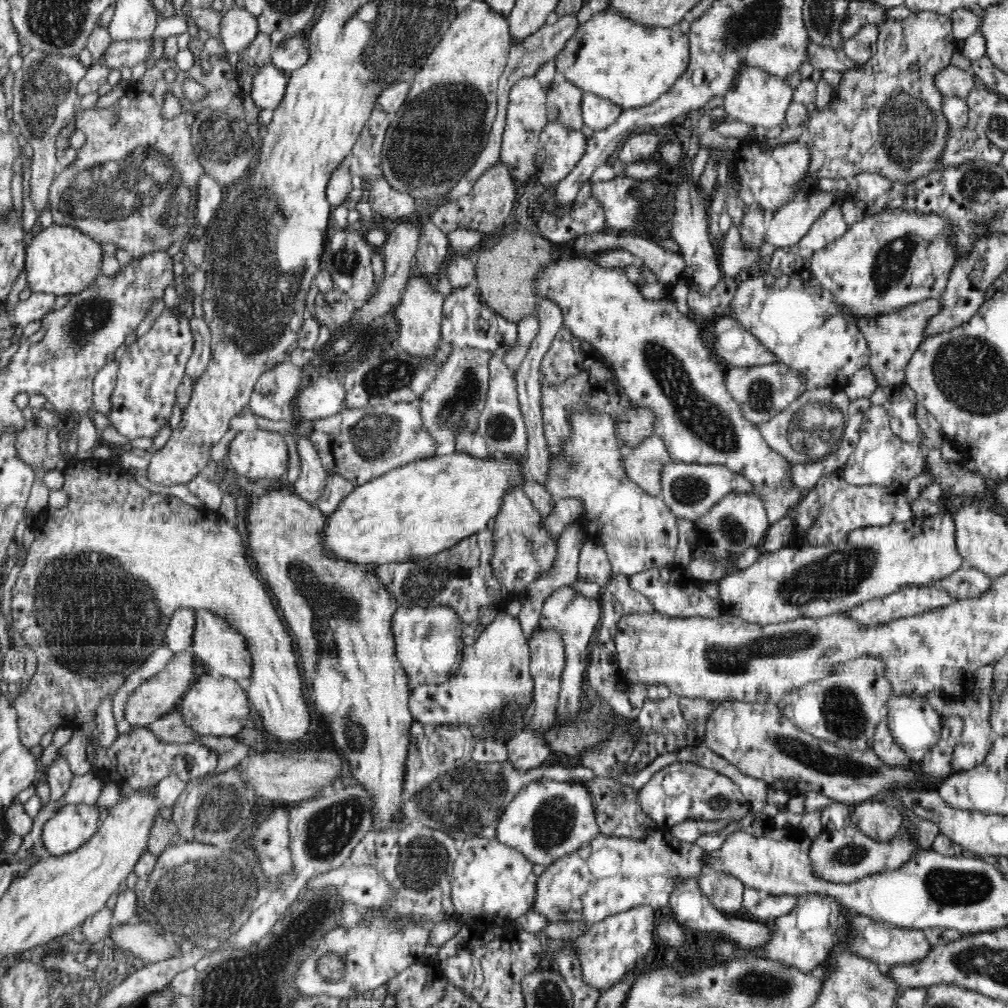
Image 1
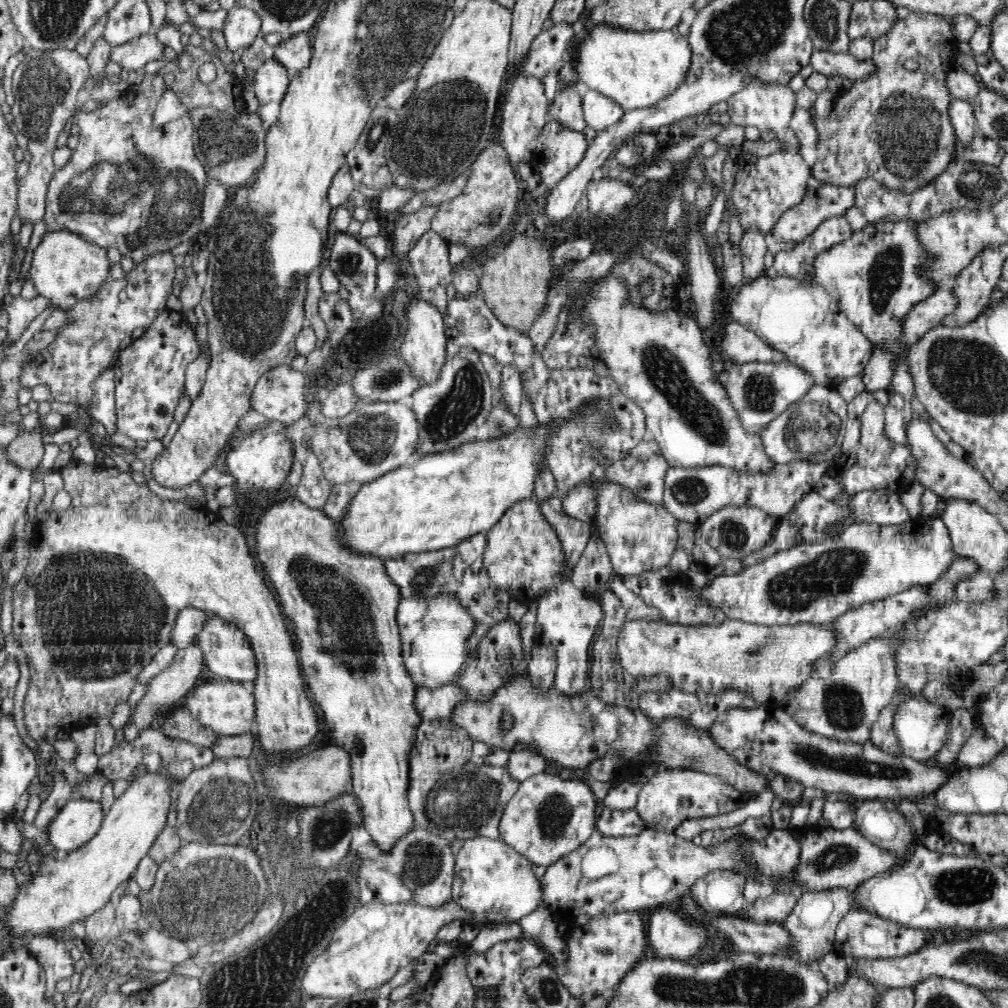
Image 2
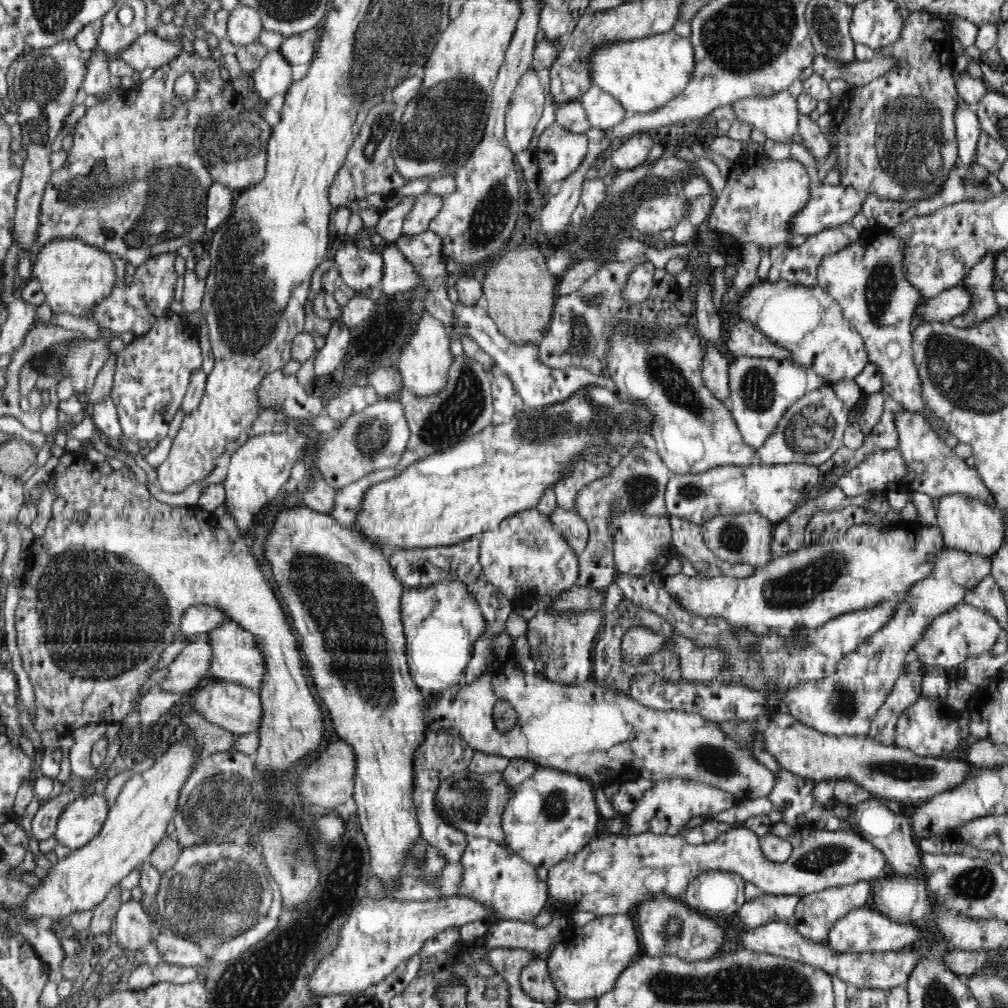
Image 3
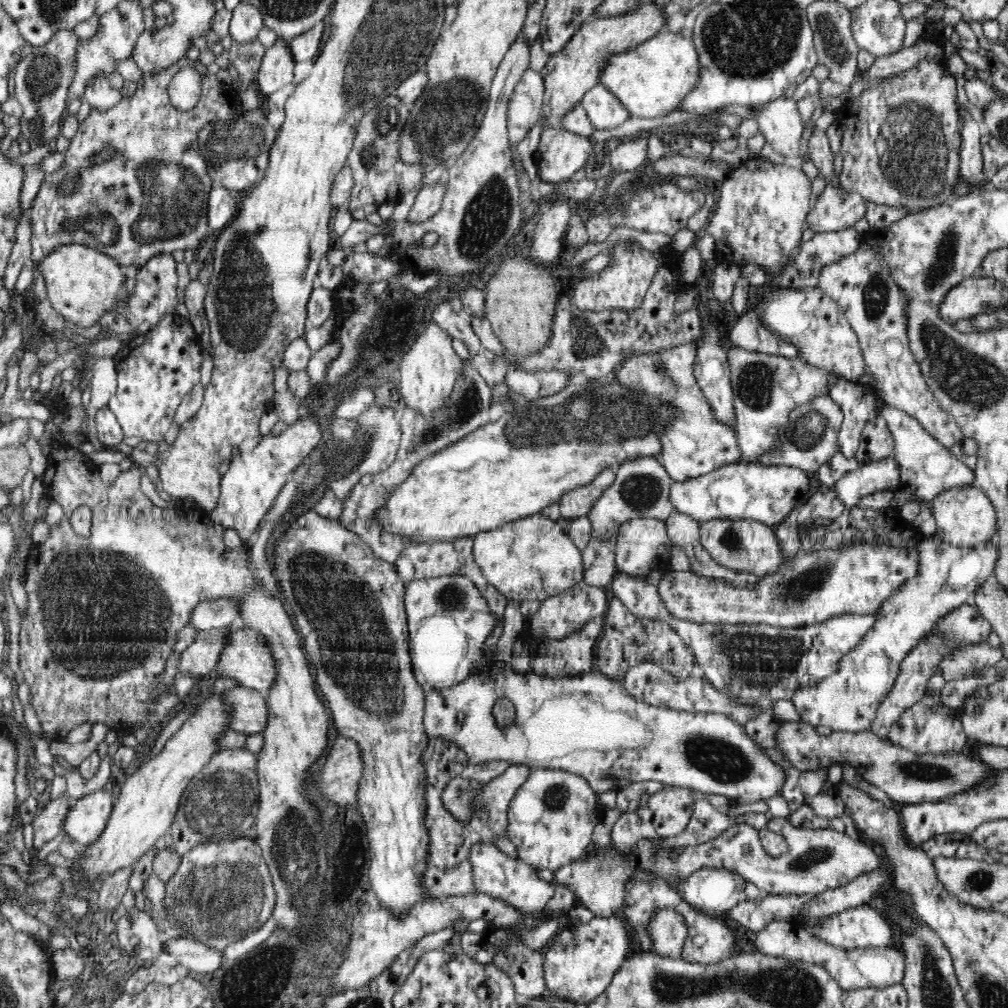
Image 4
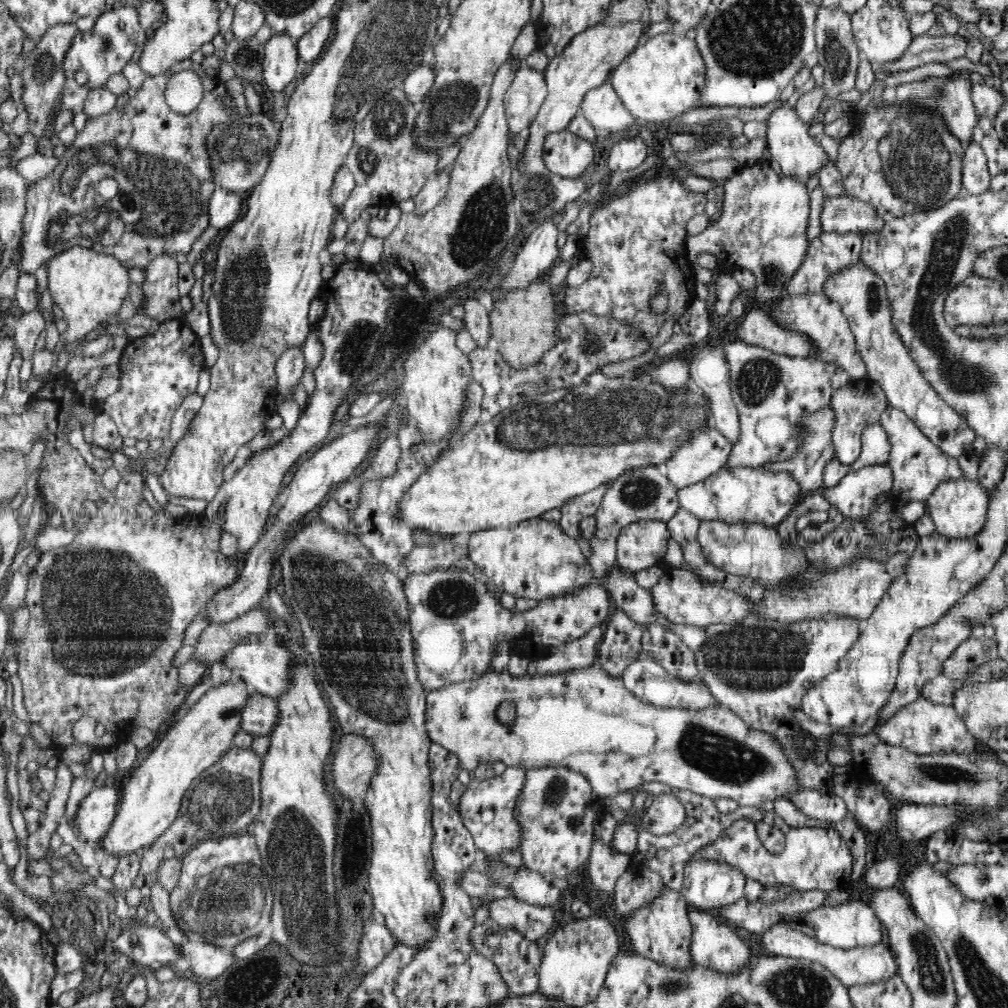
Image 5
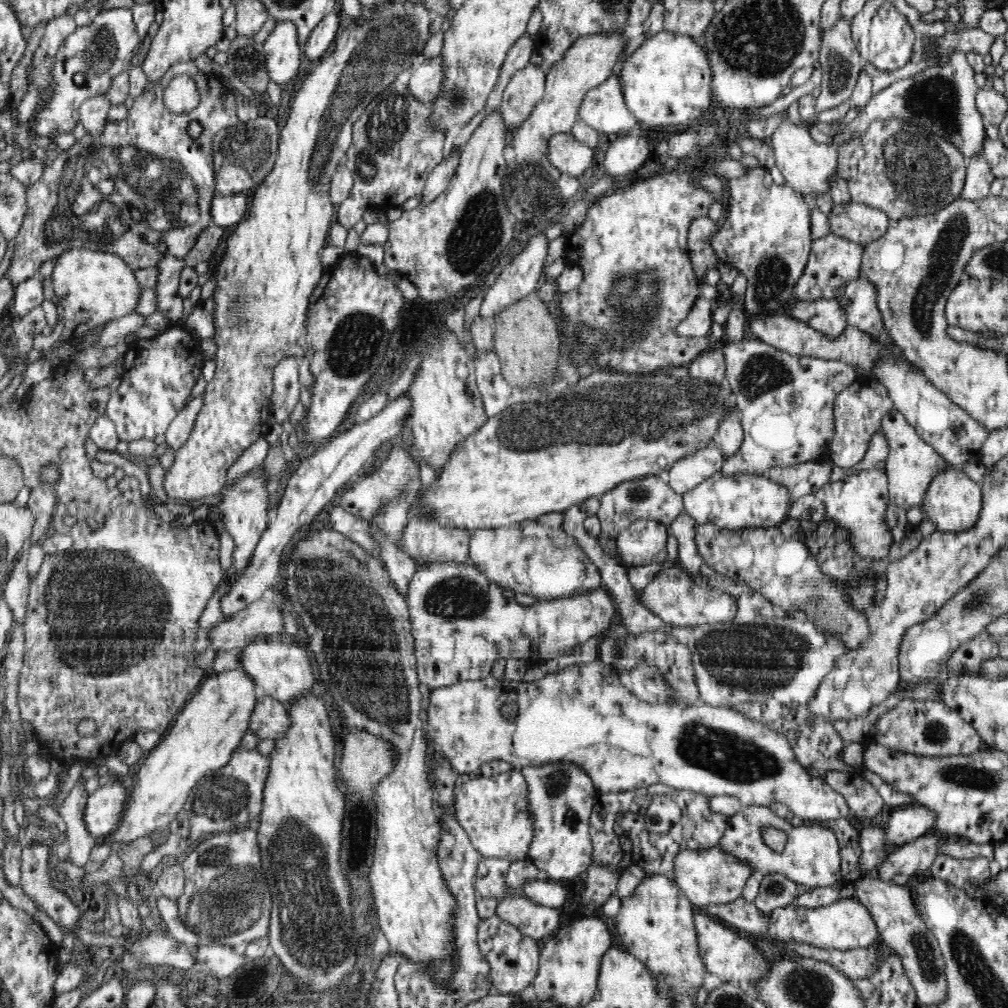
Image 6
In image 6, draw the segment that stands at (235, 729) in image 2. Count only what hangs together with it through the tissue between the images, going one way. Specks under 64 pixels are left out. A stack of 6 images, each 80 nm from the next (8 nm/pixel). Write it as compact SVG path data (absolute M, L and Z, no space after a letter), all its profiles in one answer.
M259 693L247 719L248 728L261 739L275 740L289 725L286 707L279 700Z

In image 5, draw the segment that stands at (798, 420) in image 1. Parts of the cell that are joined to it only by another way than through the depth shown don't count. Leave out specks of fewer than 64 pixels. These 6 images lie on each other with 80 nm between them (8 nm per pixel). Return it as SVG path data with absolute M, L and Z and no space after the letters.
M824 406L820 409L822 409L822 412L818 412L818 414L810 416L810 418L804 418L804 424L810 428L810 434L806 436L806 442L798 450L798 454L792 460L788 458L784 462L766 462L763 466L764 470L786 471L788 474L793 474L797 482L800 482L803 494L810 494L810 492L818 490L823 485L824 468L835 456L831 435L834 430L834 424L836 424L836 415L834 415L834 411L831 408Z

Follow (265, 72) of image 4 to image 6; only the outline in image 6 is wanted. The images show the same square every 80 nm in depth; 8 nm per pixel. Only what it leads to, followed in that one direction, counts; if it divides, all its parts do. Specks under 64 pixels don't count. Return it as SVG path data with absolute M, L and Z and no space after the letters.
M277 24L263 42L263 49L270 81L273 80L282 87L288 80L295 78L300 66L301 52L294 24Z

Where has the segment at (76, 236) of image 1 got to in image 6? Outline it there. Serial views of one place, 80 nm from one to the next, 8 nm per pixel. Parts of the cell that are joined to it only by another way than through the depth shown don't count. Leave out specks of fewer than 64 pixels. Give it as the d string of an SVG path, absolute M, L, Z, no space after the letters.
M74 247L67 250L62 256L55 259L53 273L51 274L52 283L54 283L55 296L60 300L64 309L64 332L58 340L68 340L78 336L84 336L88 330L92 330L105 323L122 316L127 316L135 312L140 300L141 288L136 280L134 271L128 266L128 263L118 255L107 253L102 250L92 251L86 248Z

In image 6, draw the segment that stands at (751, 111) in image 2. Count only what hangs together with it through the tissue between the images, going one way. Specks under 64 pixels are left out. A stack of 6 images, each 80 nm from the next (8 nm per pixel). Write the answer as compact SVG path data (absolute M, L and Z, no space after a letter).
M781 118L771 137L776 166L785 178L785 182L794 187L806 198L818 198L828 192L828 180L837 174L838 170L838 145L832 144L818 148L818 143L811 139L807 123L794 125L787 119Z

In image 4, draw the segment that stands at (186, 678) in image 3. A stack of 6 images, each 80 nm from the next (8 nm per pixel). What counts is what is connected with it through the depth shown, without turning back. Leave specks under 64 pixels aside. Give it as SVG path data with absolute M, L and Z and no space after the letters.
M231 628L198 631L194 642L181 652L178 671L187 671L200 678L210 670L215 670L219 652L225 645L225 634Z

